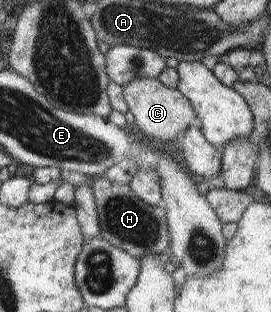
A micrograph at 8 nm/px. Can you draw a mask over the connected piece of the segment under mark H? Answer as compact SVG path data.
M102 174L91 178L88 184L94 197L100 238L122 249L135 259L140 259L142 254L159 254L166 246L169 246L167 220L162 205L142 202L130 190L129 184L114 184Z

